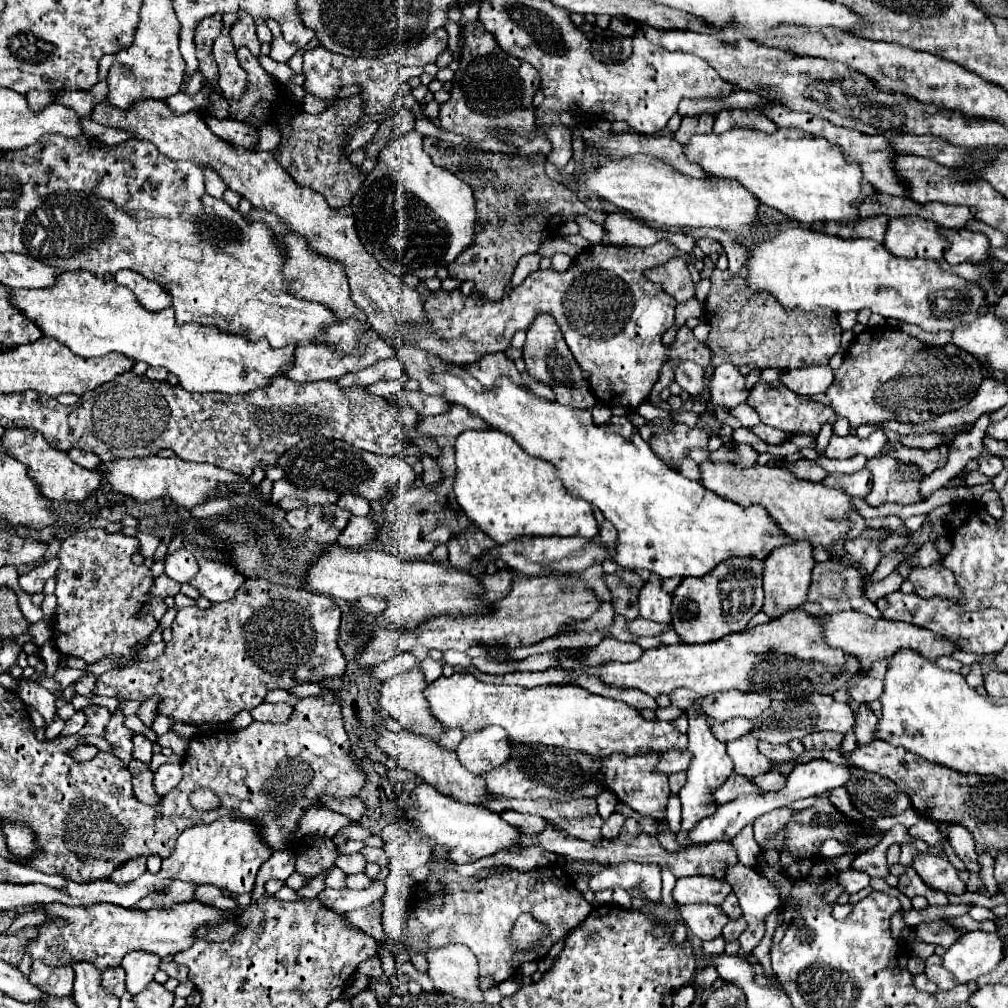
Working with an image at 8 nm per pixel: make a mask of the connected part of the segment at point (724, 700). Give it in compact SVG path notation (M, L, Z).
M726 690L704 696L702 706L714 720L726 722L730 718L758 718L770 706L770 698L762 694Z

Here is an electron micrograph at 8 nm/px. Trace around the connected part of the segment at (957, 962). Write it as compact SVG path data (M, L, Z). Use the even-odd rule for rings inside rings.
M966 932L944 954L944 968L958 984L972 984L978 976L988 974L1002 960L1002 940L994 932Z

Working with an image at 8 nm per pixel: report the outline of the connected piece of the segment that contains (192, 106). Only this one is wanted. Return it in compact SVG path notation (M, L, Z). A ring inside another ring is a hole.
M204 86L196 96L188 96L184 92L178 92L174 96L170 96L166 102L170 106L170 110L174 110L176 114L186 114L188 110L202 110L206 108L206 94L210 92L208 86Z

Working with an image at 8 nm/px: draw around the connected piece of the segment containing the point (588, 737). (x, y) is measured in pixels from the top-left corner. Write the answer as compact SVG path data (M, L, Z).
M454 672L450 678L440 676L430 682L424 696L442 730L458 728L464 736L470 734L470 730L496 724L508 732L512 742L562 746L596 756L610 756L614 752L636 756L646 750L666 752L672 748L686 748L688 744L686 734L682 734L672 722L644 720L640 712L626 702L610 700L572 684L550 684L536 688L494 686L478 682L468 672Z

